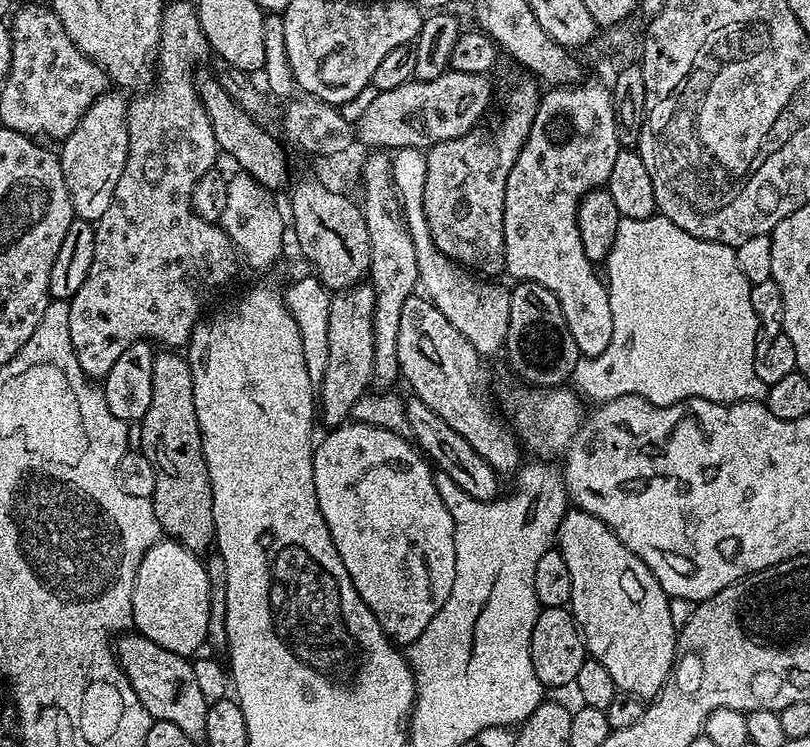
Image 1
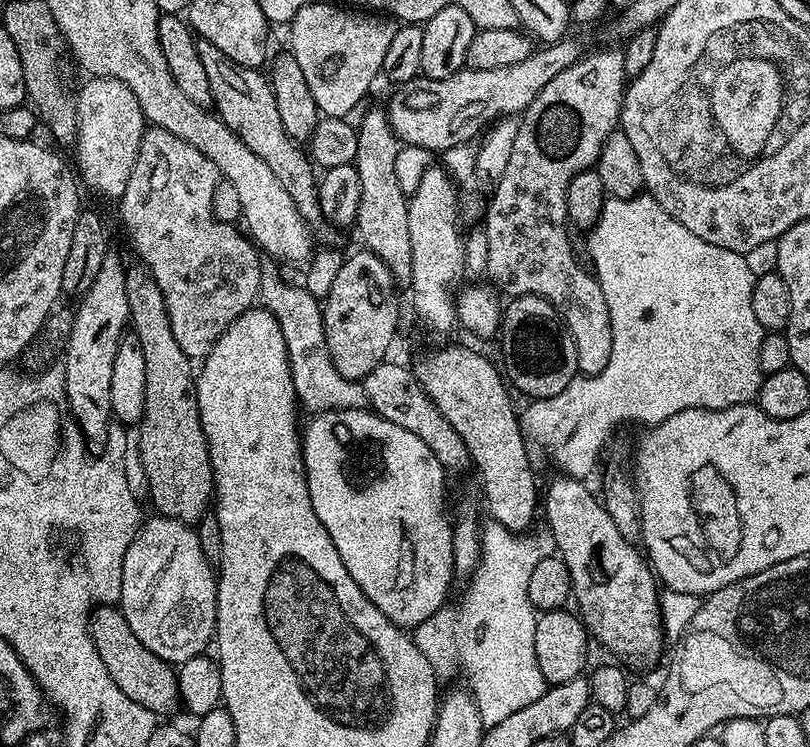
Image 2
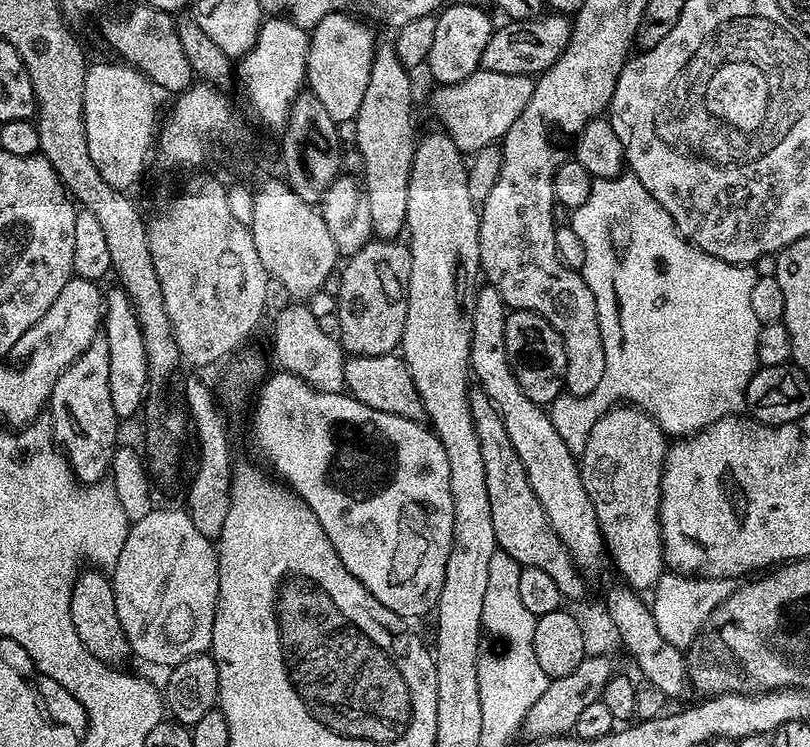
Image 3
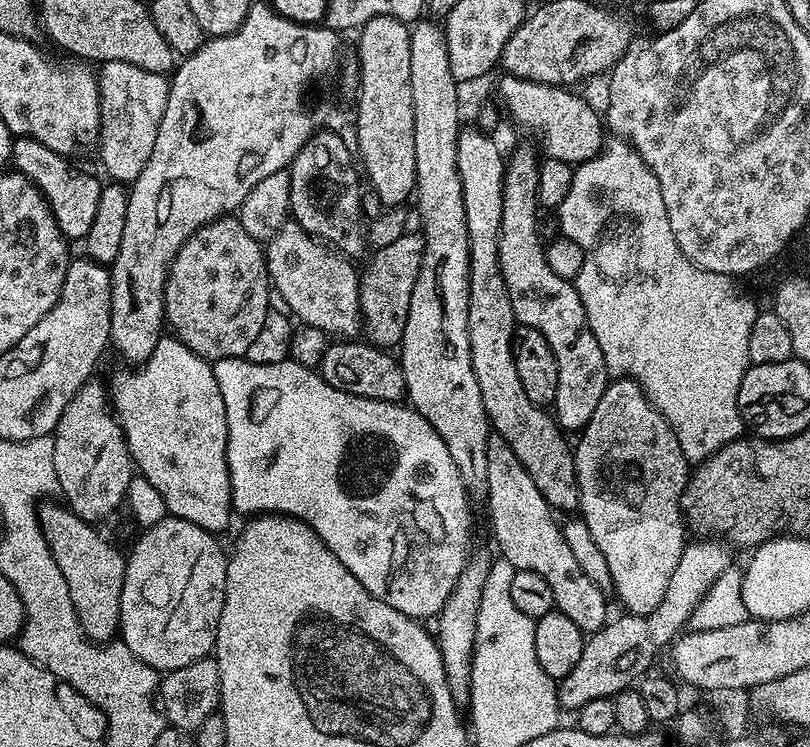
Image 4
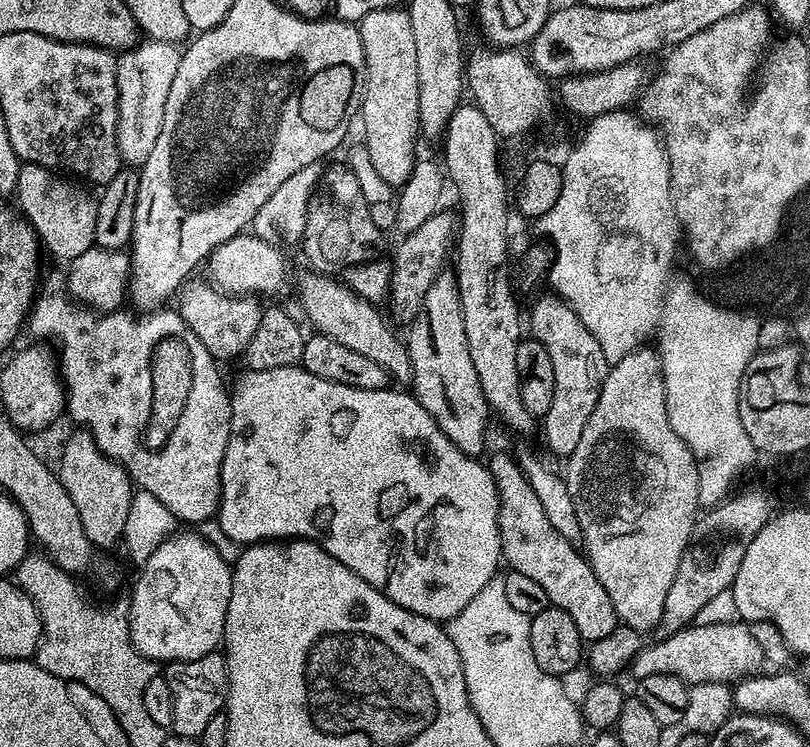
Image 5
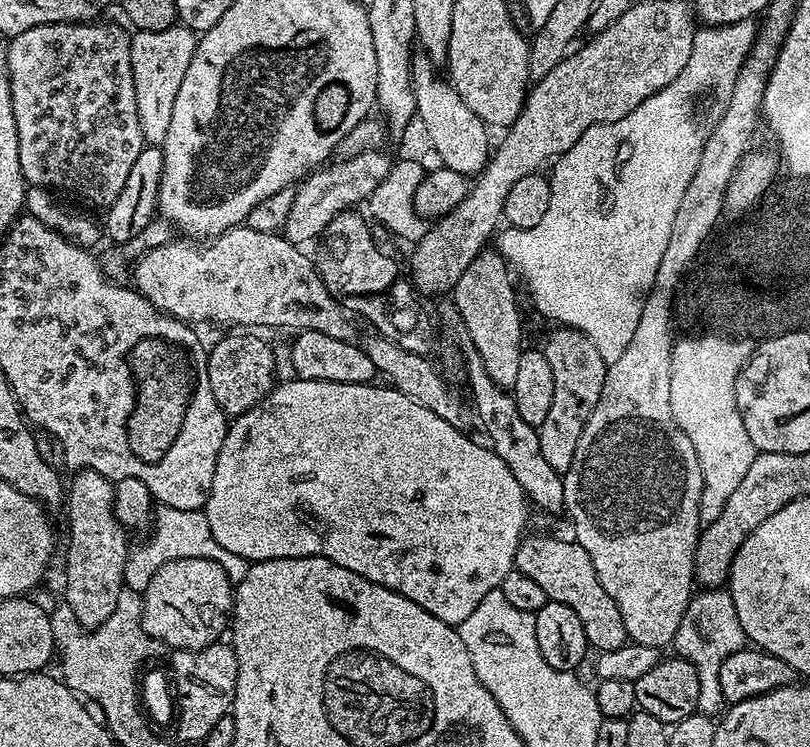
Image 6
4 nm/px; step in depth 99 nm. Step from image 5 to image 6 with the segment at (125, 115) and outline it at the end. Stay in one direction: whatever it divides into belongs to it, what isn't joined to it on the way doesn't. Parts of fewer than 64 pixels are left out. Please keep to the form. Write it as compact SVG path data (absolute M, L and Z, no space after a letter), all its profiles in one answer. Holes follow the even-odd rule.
M173 26L166 30L149 32L133 31L130 36L130 62L134 80L134 98L138 108L138 122L145 145L163 145L166 130L170 130L170 113L174 110L174 98L178 98L178 86L182 86L182 77L190 67L190 58L194 58L197 33L183 26Z

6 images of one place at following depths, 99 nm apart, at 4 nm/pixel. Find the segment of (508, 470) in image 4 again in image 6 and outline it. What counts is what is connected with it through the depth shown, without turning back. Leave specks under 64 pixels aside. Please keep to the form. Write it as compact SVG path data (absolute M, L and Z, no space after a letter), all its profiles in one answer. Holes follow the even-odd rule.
M525 535L516 550L515 571L527 574L542 590L546 590L549 600L562 602L562 606L570 606L574 614L582 622L582 630L586 630L589 649L597 653L618 650L629 643L626 625L622 623L622 613L614 606L614 598L606 594L602 582L598 582L598 574L594 574L594 562L590 562L590 554L582 550L575 539L555 540L552 536Z

